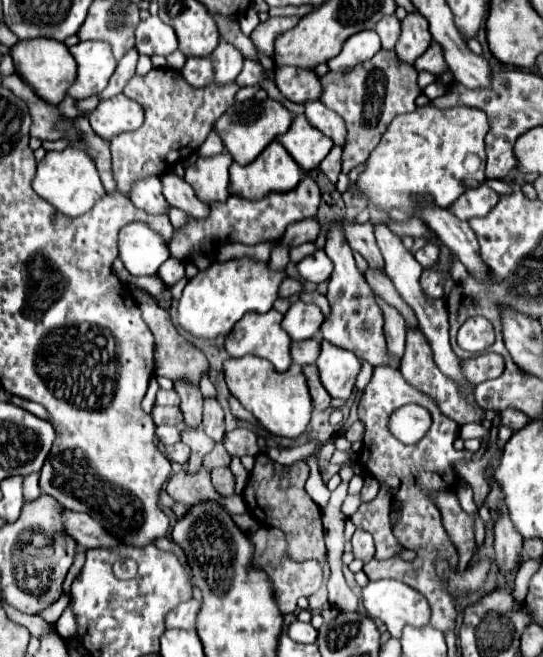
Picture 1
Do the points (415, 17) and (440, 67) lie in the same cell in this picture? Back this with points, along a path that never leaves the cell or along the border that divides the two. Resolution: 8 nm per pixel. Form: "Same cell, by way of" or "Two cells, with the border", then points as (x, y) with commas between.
Two cells, with the border (413, 64), (417, 60), (417, 57), (420, 57), (429, 48), (429, 45), (431, 44), (432, 40)

